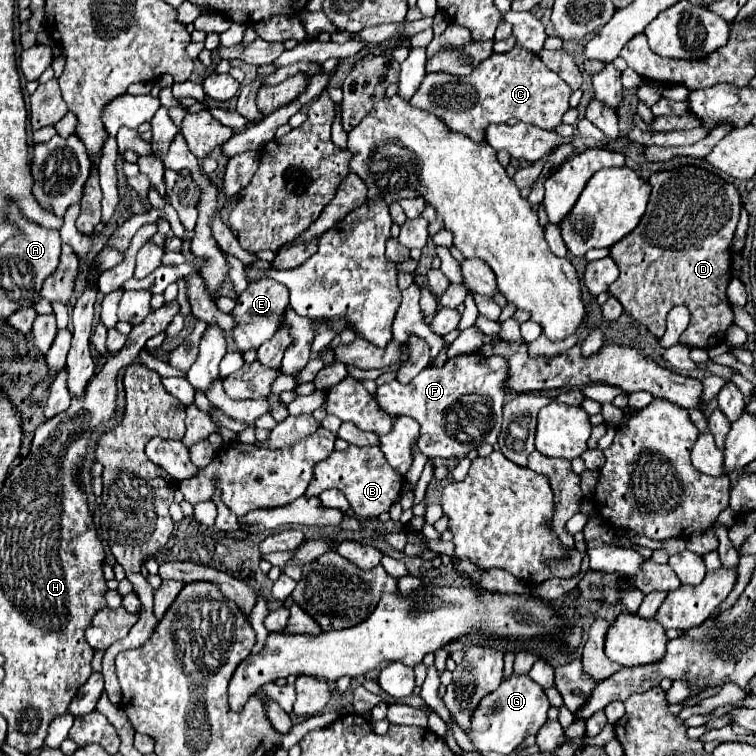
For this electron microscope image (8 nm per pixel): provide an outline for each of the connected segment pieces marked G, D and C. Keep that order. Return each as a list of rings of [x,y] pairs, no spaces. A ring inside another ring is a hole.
[[[511,675],[477,707],[469,739],[481,751],[497,751],[501,755],[509,755],[523,743],[527,735],[535,735],[537,729],[547,721],[547,709],[549,701],[543,693],[543,687],[533,683],[527,675]]]
[[[697,167],[655,173],[649,185],[649,205],[637,229],[609,249],[621,273],[607,293],[619,299],[623,309],[655,337],[663,337],[667,313],[675,305],[685,305],[691,321],[681,335],[681,345],[711,349],[725,339],[725,329],[733,325],[725,289],[731,281],[729,247],[741,213],[741,195],[731,183]]]
[[[515,45],[509,53],[493,53],[481,61],[471,75],[429,73],[411,97],[411,105],[435,113],[445,125],[457,133],[469,135],[475,143],[483,143],[485,127],[491,123],[505,123],[509,117],[533,123],[543,129],[555,129],[569,109],[571,87],[553,73],[539,55]]]

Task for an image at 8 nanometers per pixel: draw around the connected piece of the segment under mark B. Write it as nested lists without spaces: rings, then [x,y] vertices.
[[[349,445],[345,451],[333,451],[325,461],[319,461],[313,467],[313,479],[305,491],[305,497],[309,499],[313,495],[321,495],[325,489],[339,489],[347,497],[349,507],[355,511],[355,515],[379,517],[381,513],[391,509],[399,493],[403,491],[403,485],[403,475],[391,469],[387,461],[381,461],[381,449]]]

